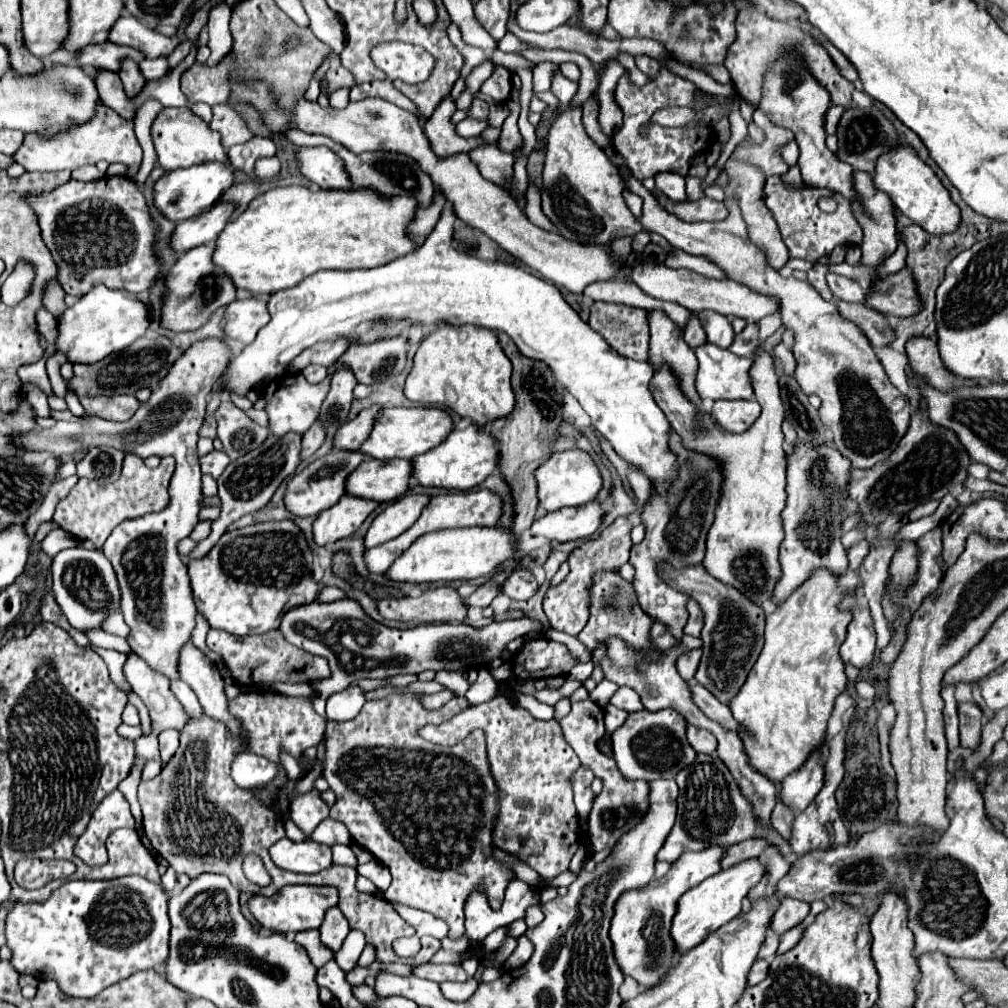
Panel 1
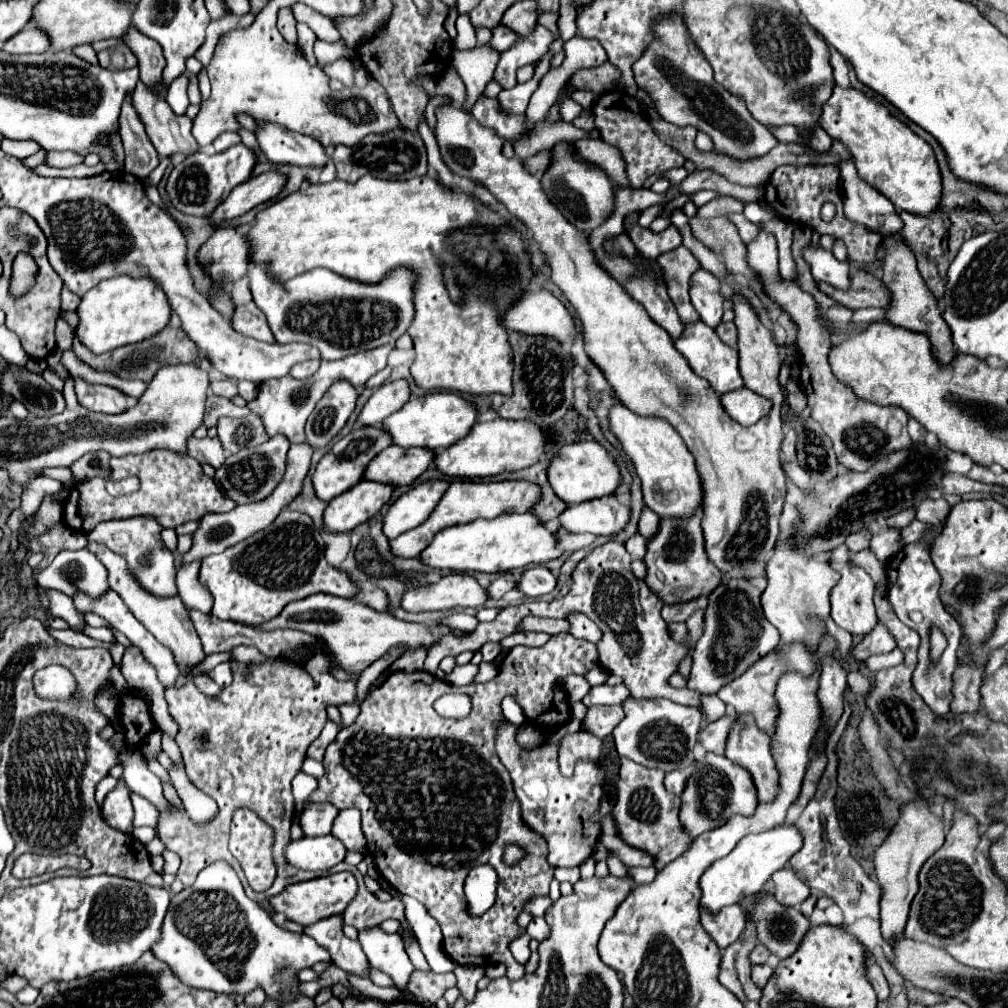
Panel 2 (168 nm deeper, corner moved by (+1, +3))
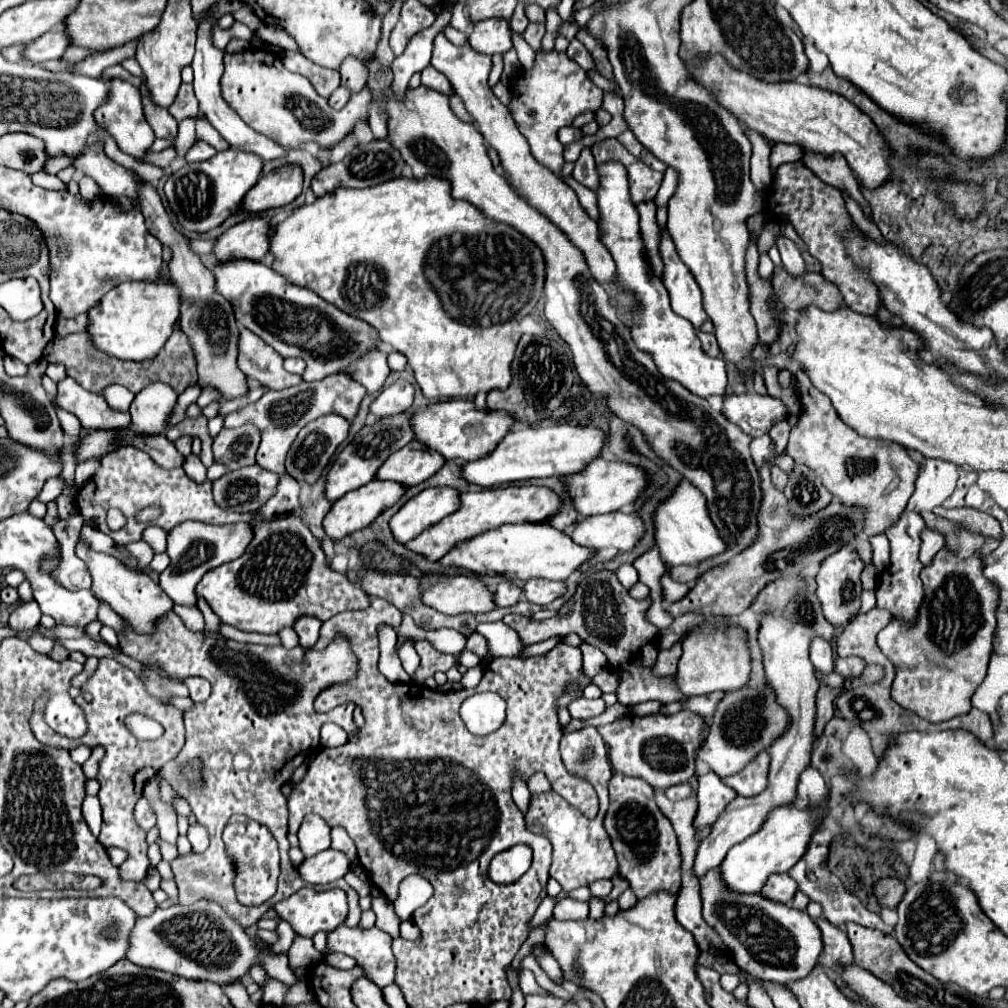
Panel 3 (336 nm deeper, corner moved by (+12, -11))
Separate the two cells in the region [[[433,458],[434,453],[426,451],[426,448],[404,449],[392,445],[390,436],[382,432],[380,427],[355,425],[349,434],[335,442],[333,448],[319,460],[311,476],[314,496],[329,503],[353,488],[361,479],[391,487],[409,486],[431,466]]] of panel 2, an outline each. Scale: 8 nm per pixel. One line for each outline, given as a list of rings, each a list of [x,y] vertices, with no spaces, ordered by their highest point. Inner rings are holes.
[[[355,425],[349,434],[335,442],[333,448],[319,460],[317,468],[311,476],[314,496],[317,496],[318,500],[329,503],[340,494],[353,488],[355,484],[361,482],[369,461],[390,445],[390,436],[382,432],[382,428]]]
[[[391,444],[369,461],[362,480],[409,486],[431,466],[433,458],[434,453],[426,448],[404,449]]]

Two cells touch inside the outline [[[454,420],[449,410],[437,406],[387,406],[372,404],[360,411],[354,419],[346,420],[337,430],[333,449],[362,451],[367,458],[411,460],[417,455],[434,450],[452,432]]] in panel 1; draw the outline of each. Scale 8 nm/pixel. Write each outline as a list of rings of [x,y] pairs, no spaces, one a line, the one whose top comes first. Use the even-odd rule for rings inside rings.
[[[372,404],[360,411],[354,419],[346,420],[337,430],[333,449],[356,451],[366,441],[383,405]]]
[[[419,405],[383,407],[374,420],[370,435],[360,446],[359,451],[367,458],[379,459],[381,462],[396,458],[411,460],[417,455],[434,450],[434,447],[445,441],[447,435],[454,429],[453,422],[449,410],[443,407]]]

